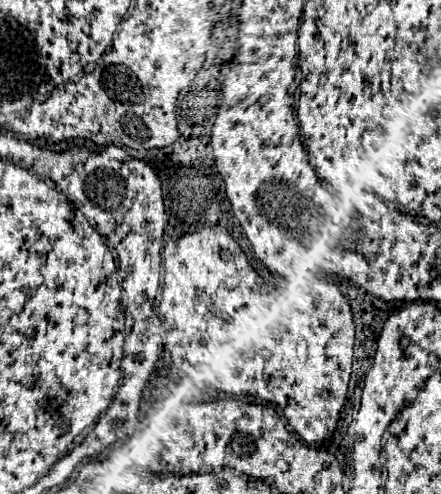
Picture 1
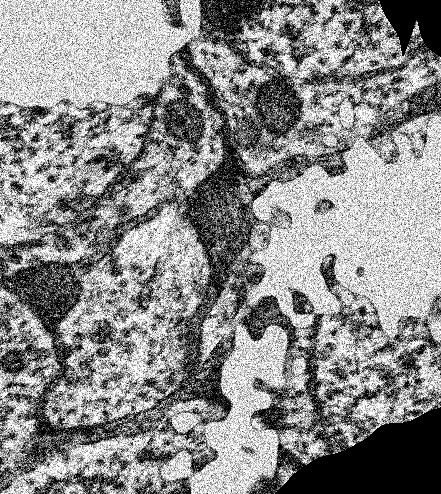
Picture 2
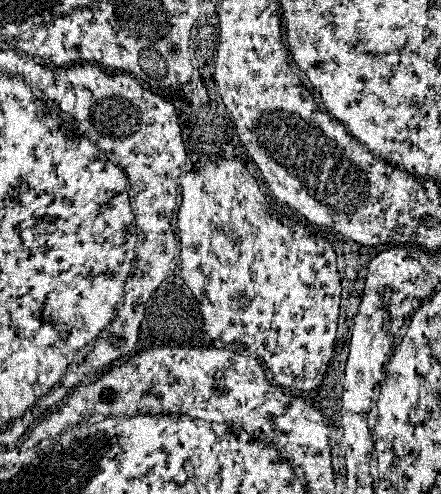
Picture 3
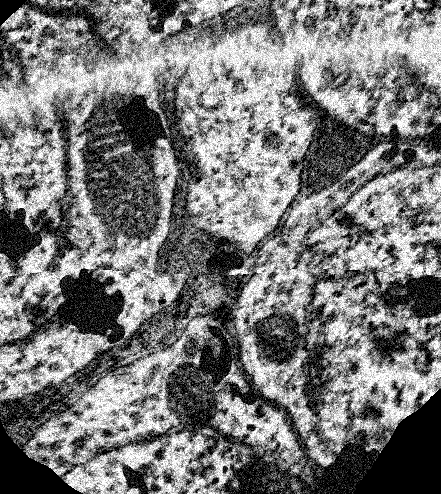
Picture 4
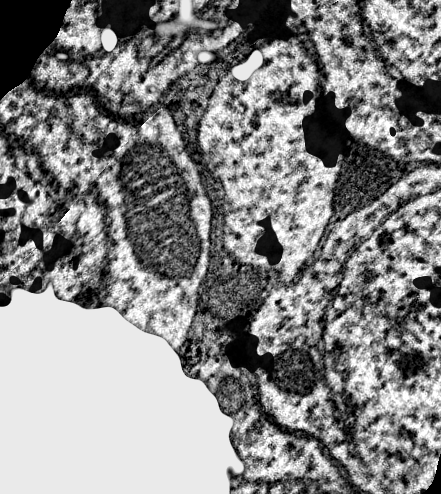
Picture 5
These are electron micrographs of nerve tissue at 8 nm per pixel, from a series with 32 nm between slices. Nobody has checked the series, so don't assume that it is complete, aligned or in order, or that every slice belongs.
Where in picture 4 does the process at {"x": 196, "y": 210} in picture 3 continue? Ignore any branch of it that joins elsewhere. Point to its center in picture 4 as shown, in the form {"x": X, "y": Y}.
{"x": 239, "y": 113}

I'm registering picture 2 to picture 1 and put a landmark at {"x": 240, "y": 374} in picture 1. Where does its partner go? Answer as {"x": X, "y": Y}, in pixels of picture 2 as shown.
{"x": 77, "y": 337}

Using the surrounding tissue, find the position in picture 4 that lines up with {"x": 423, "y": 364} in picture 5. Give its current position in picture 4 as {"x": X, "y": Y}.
{"x": 405, "y": 343}

